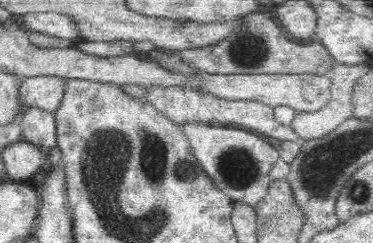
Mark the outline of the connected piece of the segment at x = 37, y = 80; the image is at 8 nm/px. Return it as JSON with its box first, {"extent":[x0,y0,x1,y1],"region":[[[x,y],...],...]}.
{"extent":[17,76,69,120],"region":[[[31,76],[31,78],[22,78],[19,91],[19,114],[17,120],[23,114],[25,108],[38,108],[47,112],[54,112],[59,106],[64,95],[64,88],[69,78],[61,78],[60,76]]]}

